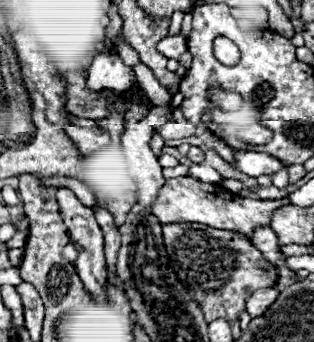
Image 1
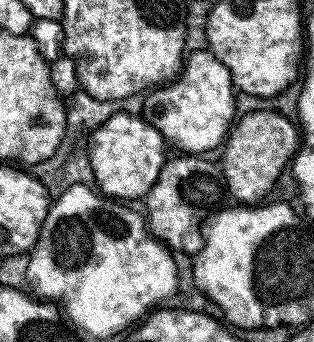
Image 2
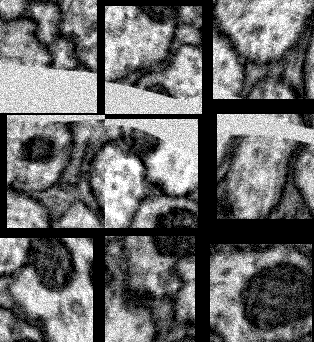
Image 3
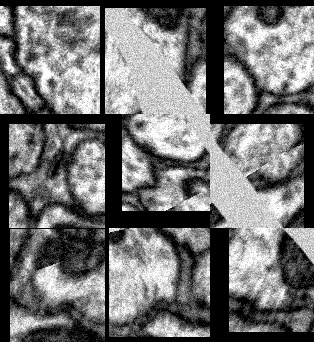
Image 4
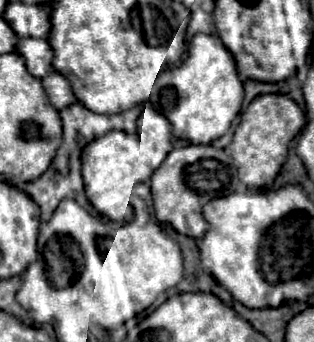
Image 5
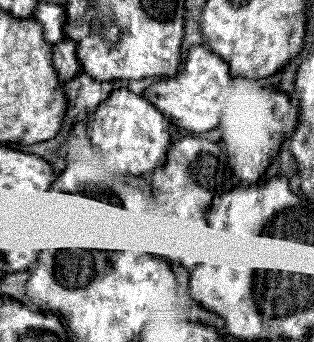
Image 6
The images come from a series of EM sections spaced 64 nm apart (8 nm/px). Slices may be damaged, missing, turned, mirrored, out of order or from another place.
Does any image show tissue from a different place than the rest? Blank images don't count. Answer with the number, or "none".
1

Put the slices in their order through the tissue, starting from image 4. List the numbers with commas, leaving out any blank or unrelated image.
4, 6, 2, 5, 3

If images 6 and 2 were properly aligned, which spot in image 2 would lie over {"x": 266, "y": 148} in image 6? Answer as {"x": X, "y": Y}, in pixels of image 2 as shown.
{"x": 268, "y": 169}

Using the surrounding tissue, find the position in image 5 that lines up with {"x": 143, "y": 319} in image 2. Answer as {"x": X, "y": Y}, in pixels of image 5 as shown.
{"x": 152, "y": 304}

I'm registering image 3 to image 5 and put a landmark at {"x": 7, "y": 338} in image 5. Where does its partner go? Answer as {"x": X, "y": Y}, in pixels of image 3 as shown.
{"x": 1, "y": 332}

